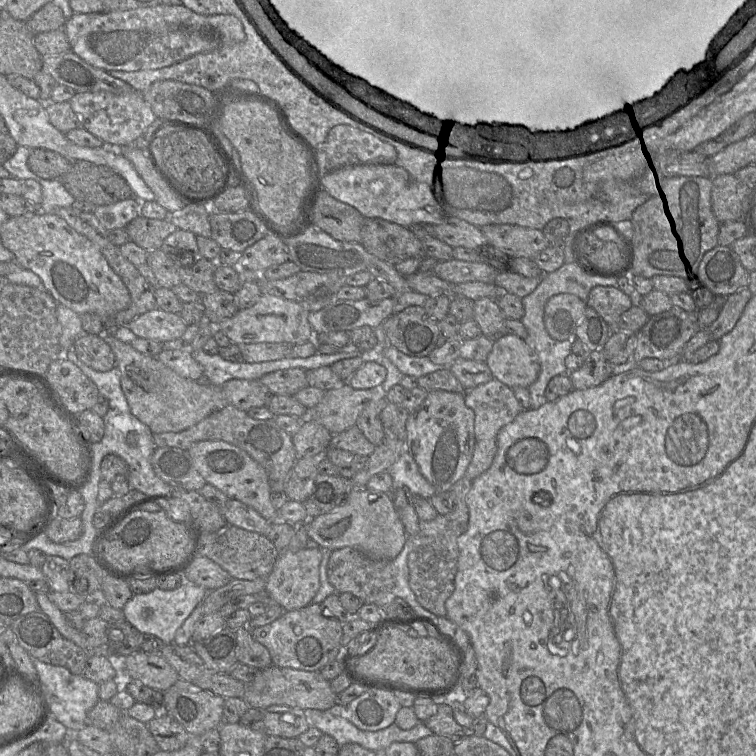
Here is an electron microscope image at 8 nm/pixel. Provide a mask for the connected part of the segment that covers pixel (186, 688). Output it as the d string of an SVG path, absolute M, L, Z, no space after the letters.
M178 679L163 693L162 711L176 720L191 737L219 728L225 698Z

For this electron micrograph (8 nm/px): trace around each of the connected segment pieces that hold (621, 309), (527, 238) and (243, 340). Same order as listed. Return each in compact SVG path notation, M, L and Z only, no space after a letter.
M596 286L590 291L587 304L596 310L614 331L619 317L635 304L635 297L628 296L617 287Z
M487 225L480 228L487 244L512 258L534 259L550 246L542 230L516 225Z
M262 294L252 306L239 309L233 316L221 321L217 329L223 331L234 344L290 343L301 344L314 339L308 316L310 311L299 301Z

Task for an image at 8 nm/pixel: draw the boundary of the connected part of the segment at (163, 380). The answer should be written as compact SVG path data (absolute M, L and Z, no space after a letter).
M106 328L98 334L110 345L121 374L121 387L131 412L155 433L180 432L228 405L222 386L211 384L203 376L192 380L181 376L157 357L136 350L129 342L110 335Z

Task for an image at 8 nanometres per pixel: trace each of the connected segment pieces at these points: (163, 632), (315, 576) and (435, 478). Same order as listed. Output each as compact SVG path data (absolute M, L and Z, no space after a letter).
M185 582L179 587L164 590L156 587L148 593L134 594L124 605L125 619L143 634L158 637L164 644L173 643L176 631L208 593L200 585Z
M314 544L298 551L289 549L279 551L273 569L266 577L265 593L285 611L311 604L320 587L319 568L321 559L322 549Z
M443 390L428 392L424 402L409 414L406 423L407 451L413 455L421 474L435 487L436 493L450 490L465 476L475 448L474 422L474 412L465 404L464 394Z

